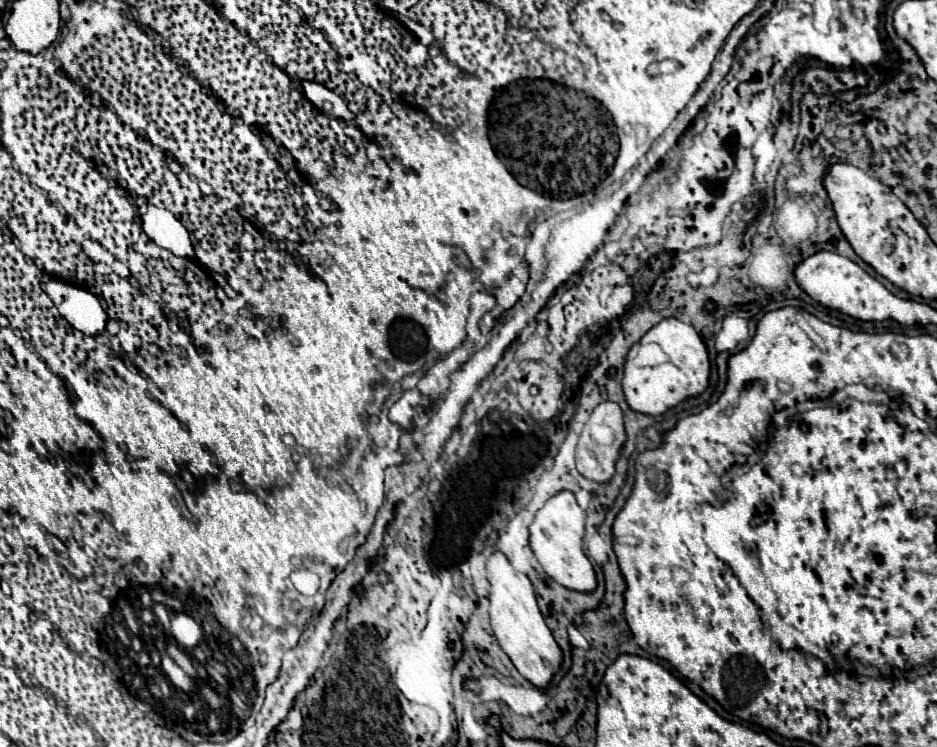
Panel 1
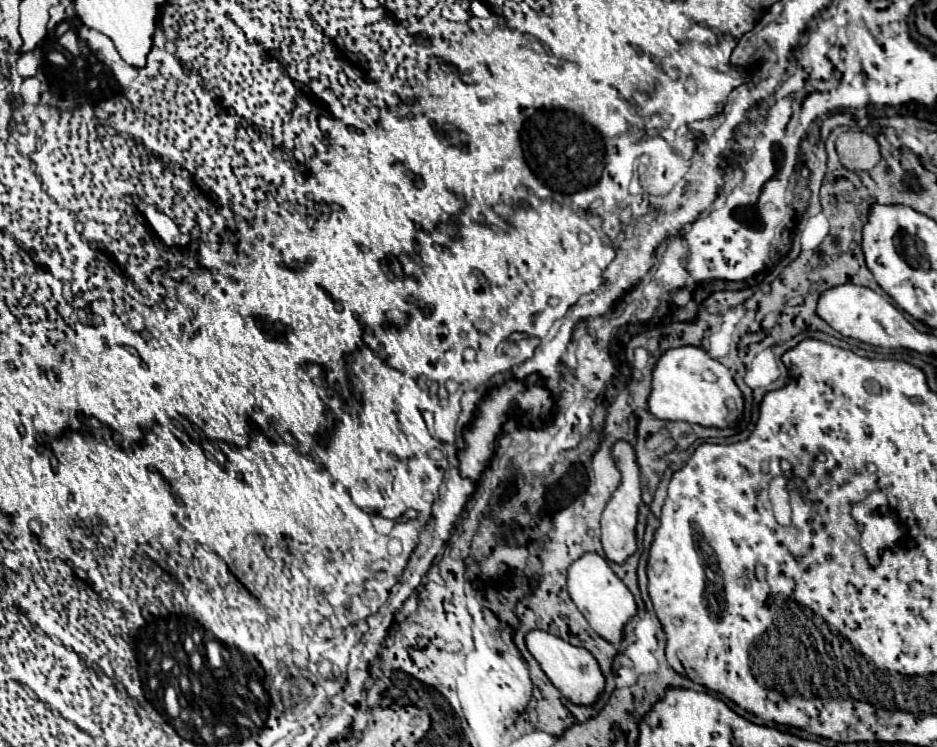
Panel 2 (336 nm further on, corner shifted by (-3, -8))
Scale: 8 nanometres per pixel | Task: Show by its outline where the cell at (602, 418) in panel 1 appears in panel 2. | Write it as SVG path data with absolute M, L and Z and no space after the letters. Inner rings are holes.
M621 441L615 443L613 447L613 457L617 461L617 467L621 471L621 485L609 499L603 515L601 515L601 543L603 551L609 561L615 561L623 565L627 557L631 557L637 551L637 537L635 537L635 527L637 527L637 517L639 517L639 503L641 503L641 487L639 487L639 467L635 461L635 451L629 447L629 443Z

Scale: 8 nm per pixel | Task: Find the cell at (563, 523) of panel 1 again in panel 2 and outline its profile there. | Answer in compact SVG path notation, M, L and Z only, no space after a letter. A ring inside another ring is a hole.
M585 553L581 559L577 559L569 567L569 579L567 581L569 581L567 587L569 587L569 595L571 595L573 603L585 615L585 619L593 627L593 631L613 645L621 643L623 627L637 613L637 605L635 605L631 591L611 571L609 563L603 557L599 557L597 553Z

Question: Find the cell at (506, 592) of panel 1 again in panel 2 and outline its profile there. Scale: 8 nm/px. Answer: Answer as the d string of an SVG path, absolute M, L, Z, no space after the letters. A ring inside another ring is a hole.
M531 631L525 637L525 641L527 641L531 655L539 661L539 665L545 671L545 675L549 677L549 681L561 691L561 695L565 699L569 699L575 705L593 705L599 699L599 695L605 689L605 677L591 651L565 643L563 639L549 635L547 631Z

